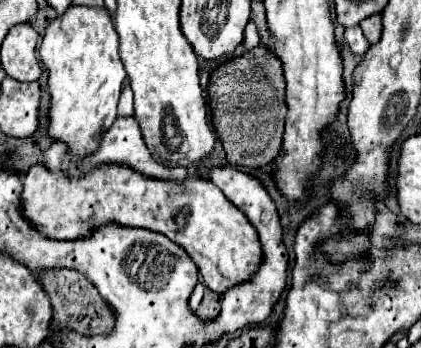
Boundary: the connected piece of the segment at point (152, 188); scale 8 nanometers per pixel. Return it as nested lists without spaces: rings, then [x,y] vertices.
[[[35,164],[23,176],[21,208],[31,226],[51,240],[79,240],[105,224],[165,234],[193,258],[205,286],[217,294],[251,280],[263,262],[259,234],[245,214],[235,210],[211,180],[195,174],[189,174],[183,184],[175,184],[151,180],[127,166],[111,164],[85,178],[67,178],[51,174],[43,164]]]

